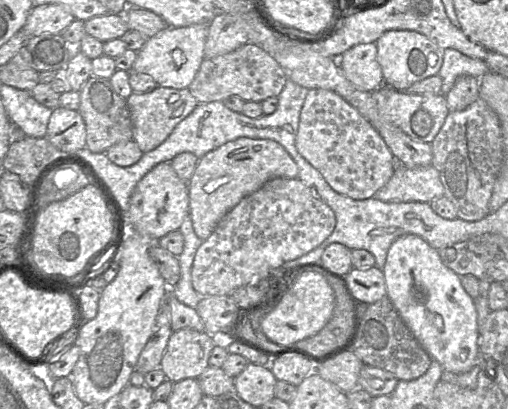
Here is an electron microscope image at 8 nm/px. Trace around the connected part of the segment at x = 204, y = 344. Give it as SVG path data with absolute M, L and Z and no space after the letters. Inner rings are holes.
M182 328L173 331L163 354L160 368L166 379L175 383L197 378L209 367L209 357L215 343L206 331Z

